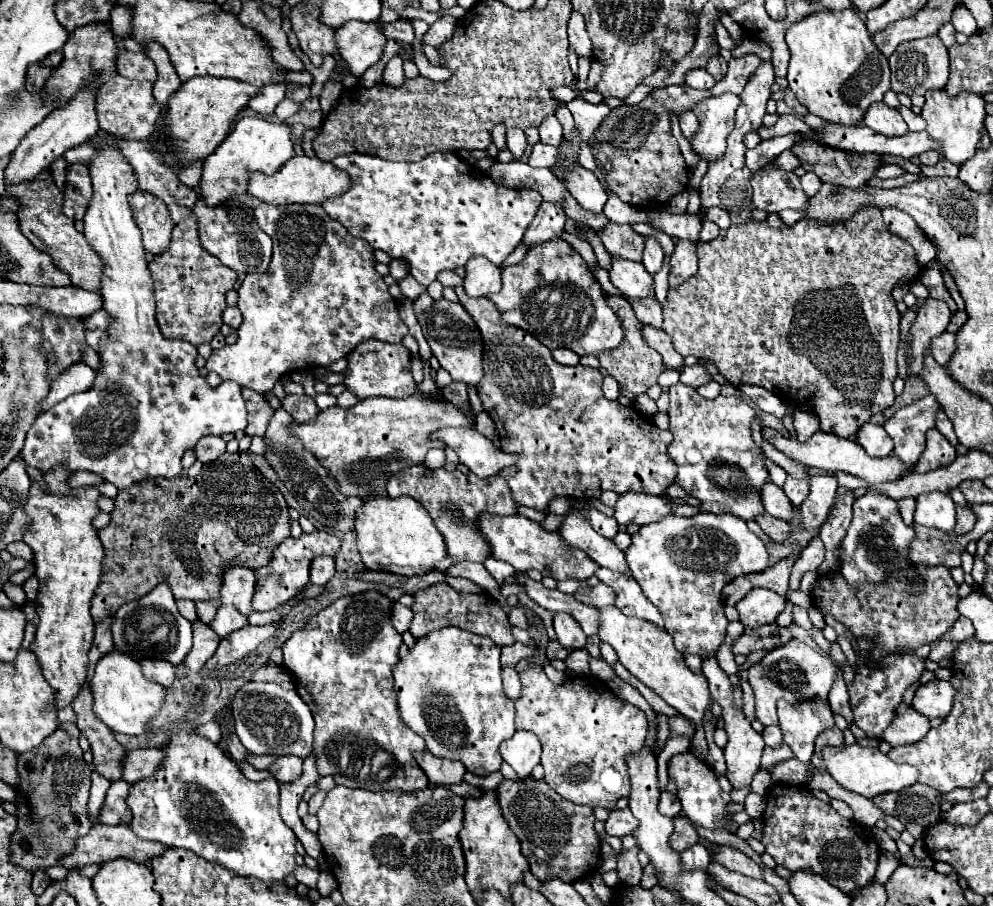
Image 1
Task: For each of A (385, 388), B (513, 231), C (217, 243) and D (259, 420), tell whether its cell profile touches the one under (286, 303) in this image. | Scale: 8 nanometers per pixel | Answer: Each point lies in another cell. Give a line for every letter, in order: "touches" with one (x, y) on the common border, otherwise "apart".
A: touches (377, 340)
B: touches (346, 228)
C: touches (265, 234)
D: touches (253, 391)

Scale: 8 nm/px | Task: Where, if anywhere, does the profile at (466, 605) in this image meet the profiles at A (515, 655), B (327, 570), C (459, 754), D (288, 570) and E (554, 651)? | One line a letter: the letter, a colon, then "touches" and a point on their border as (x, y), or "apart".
A: touches (508, 644)
B: apart
C: touches (465, 630)
D: apart
E: apart

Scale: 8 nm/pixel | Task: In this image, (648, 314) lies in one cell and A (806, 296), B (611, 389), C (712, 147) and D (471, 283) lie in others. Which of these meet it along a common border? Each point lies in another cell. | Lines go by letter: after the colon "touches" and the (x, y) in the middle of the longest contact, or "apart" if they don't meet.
A: touches (662, 318)
B: apart
C: apart
D: apart

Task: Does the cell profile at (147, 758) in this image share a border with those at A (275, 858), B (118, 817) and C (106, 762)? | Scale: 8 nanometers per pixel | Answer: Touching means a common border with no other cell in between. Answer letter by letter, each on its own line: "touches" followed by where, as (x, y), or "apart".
A: touches (156, 770)
B: touches (126, 780)
C: touches (123, 763)

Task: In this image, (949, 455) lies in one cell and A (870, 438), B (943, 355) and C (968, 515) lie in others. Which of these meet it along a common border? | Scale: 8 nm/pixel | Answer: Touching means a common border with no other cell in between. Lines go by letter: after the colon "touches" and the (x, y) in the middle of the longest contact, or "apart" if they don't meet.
A: apart
B: apart
C: apart

